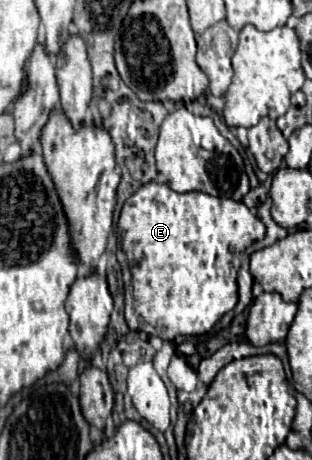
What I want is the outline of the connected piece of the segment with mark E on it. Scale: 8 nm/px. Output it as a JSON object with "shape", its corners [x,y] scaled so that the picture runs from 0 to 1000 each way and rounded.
{"shape":[[[474,396],[449,404],[404,439],[378,478],[378,570],[397,609],[397,683],[423,717],[558,739],[564,730],[660,726],[763,657],[750,561],[808,526],[840,522],[846,487],[776,439],[686,430],[654,417],[571,422],[538,400]]]}

